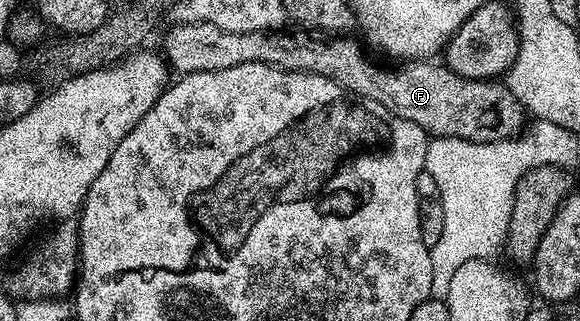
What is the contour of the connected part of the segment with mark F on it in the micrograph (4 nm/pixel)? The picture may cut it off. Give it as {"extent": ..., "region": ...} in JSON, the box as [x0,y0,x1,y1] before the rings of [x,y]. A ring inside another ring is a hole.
{"extent":[161,23,525,143],"region":[[[179,23],[167,35],[167,40],[161,46],[170,70],[188,75],[198,71],[216,71],[229,69],[233,65],[246,63],[268,63],[280,67],[282,71],[308,71],[321,77],[329,77],[337,81],[352,95],[360,99],[372,99],[385,109],[389,109],[397,117],[405,117],[405,121],[413,121],[428,136],[441,139],[464,139],[474,143],[492,143],[498,139],[512,138],[524,130],[523,115],[525,108],[517,101],[517,97],[506,82],[489,79],[462,79],[457,73],[439,61],[407,61],[399,67],[378,67],[369,56],[363,52],[364,44],[351,37],[324,37],[307,29],[272,29],[270,31],[254,31],[253,33],[235,33],[226,31],[212,23]]]}

